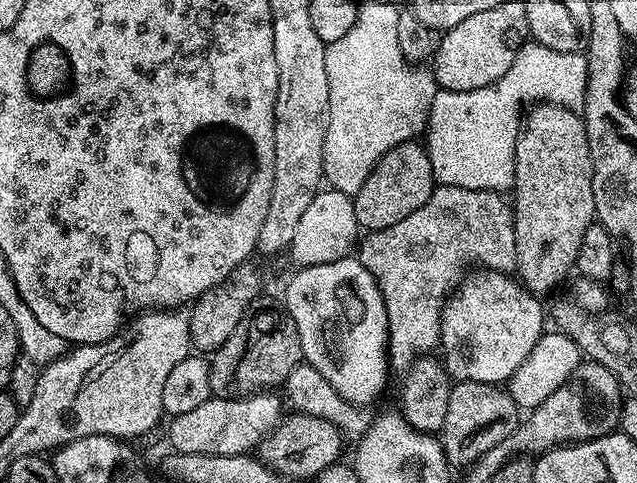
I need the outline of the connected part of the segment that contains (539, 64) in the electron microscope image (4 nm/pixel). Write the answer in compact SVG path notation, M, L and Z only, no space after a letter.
M526 40L519 52L515 52L511 68L507 68L495 84L471 88L471 92L438 89L435 100L431 100L429 125L423 135L434 183L468 190L512 191L515 144L525 102L580 111L585 105L588 71L589 63L584 53L555 52L543 44Z

